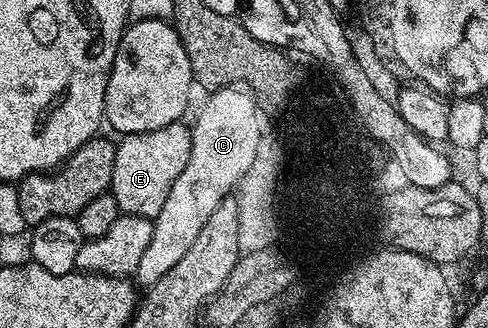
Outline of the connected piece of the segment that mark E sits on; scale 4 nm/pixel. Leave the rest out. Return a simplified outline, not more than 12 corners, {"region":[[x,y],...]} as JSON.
{"region":[[177,121],[118,139],[109,193],[154,220],[189,162]]}

